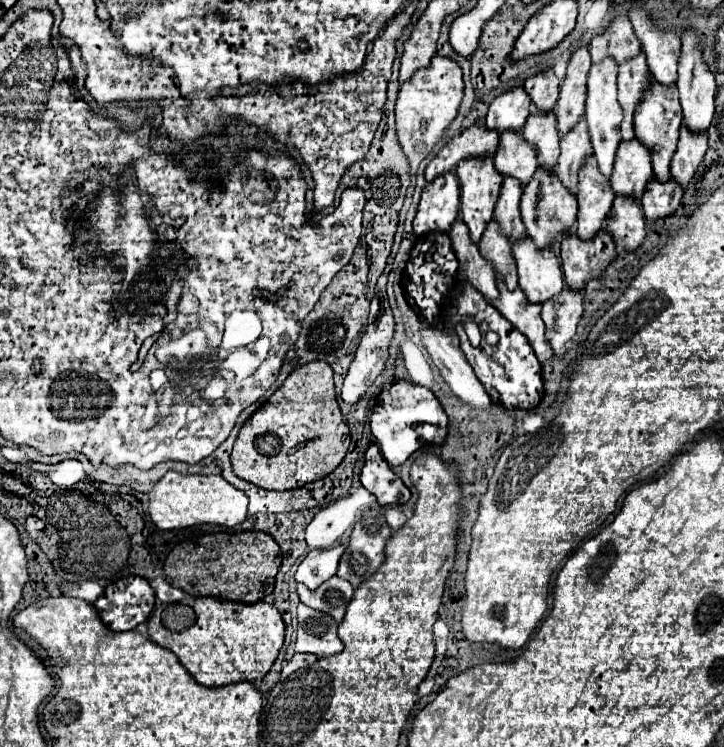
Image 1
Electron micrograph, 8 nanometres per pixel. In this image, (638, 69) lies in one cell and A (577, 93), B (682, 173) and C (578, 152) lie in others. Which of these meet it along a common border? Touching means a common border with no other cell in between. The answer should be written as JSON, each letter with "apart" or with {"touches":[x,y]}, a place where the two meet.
{"A":"apart","B":"apart","C":"apart"}

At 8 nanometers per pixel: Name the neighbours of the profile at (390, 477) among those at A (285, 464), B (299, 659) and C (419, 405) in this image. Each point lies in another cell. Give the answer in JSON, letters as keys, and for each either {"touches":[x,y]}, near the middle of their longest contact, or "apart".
{"A":"apart","B":"apart","C":{"touches":[381,453]}}

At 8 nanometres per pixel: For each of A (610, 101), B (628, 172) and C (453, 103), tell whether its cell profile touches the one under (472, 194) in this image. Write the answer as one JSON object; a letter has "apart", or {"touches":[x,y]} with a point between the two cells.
{"A":"apart","B":"apart","C":"apart"}

